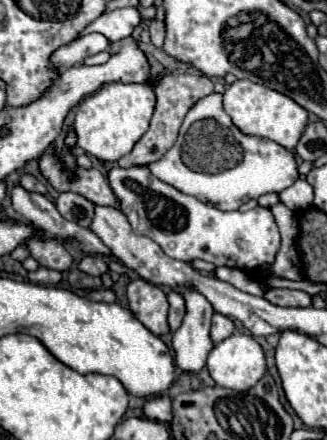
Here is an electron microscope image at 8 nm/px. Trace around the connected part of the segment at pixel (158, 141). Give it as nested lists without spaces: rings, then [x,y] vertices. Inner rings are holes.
[[[167,74],[163,82],[155,88],[157,94],[157,106],[151,118],[149,130],[141,136],[141,140],[135,144],[131,154],[123,156],[118,160],[118,165],[123,168],[131,166],[147,166],[151,162],[157,162],[177,140],[179,126],[185,118],[185,114],[205,96],[213,92],[213,82],[207,76],[193,76],[193,74]]]

